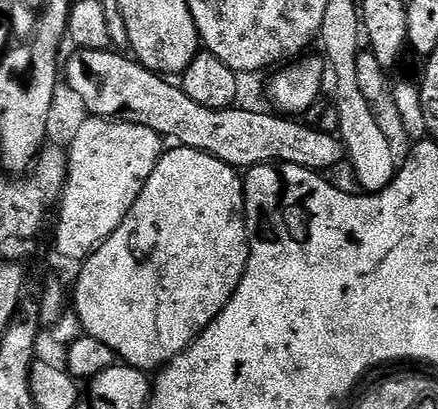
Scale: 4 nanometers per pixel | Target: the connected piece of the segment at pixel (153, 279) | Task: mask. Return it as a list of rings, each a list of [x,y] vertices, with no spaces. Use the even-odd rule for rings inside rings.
[[[176,144],[171,148],[173,150],[165,149],[161,153],[154,172],[150,172],[150,180],[146,180],[146,188],[142,188],[138,200],[134,200],[134,208],[130,208],[126,220],[122,220],[118,232],[114,232],[110,240],[103,242],[89,258],[84,259],[79,267],[80,275],[76,278],[74,313],[82,320],[84,334],[94,340],[102,340],[102,344],[113,350],[123,365],[133,366],[145,372],[159,371],[173,362],[218,317],[230,296],[234,296],[248,263],[248,223],[244,221],[244,179],[241,171],[189,146]]]

